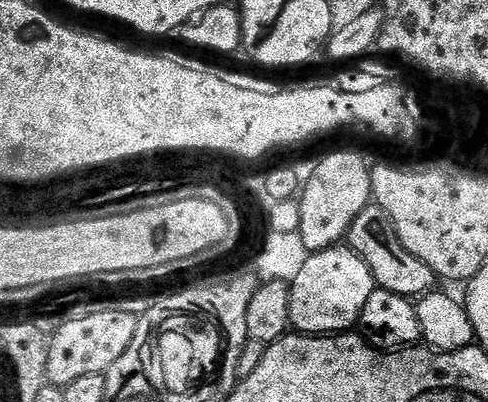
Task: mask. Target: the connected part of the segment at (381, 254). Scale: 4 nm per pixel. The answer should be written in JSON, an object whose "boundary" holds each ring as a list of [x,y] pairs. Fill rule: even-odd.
{"boundary":[[[368,205],[367,209],[361,212],[361,216],[353,220],[353,224],[347,230],[345,242],[358,252],[365,264],[369,264],[369,272],[373,272],[373,280],[378,289],[397,292],[397,296],[405,296],[412,300],[418,300],[436,289],[437,279],[433,268],[417,260],[417,256],[413,256],[413,252],[409,252],[405,244],[401,244],[395,225],[388,220],[387,213],[380,206]]]}

